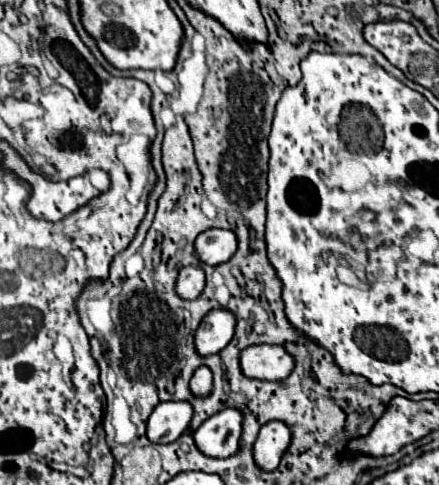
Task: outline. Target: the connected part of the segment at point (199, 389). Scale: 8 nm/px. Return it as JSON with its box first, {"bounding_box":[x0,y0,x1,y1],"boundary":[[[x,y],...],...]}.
{"bounding_box":[189,366,213,396],"boundary":[[[199,366],[193,372],[193,376],[191,376],[189,388],[191,388],[191,392],[195,396],[207,396],[211,392],[211,388],[213,388],[213,374],[211,374],[211,370],[207,366]]]}

